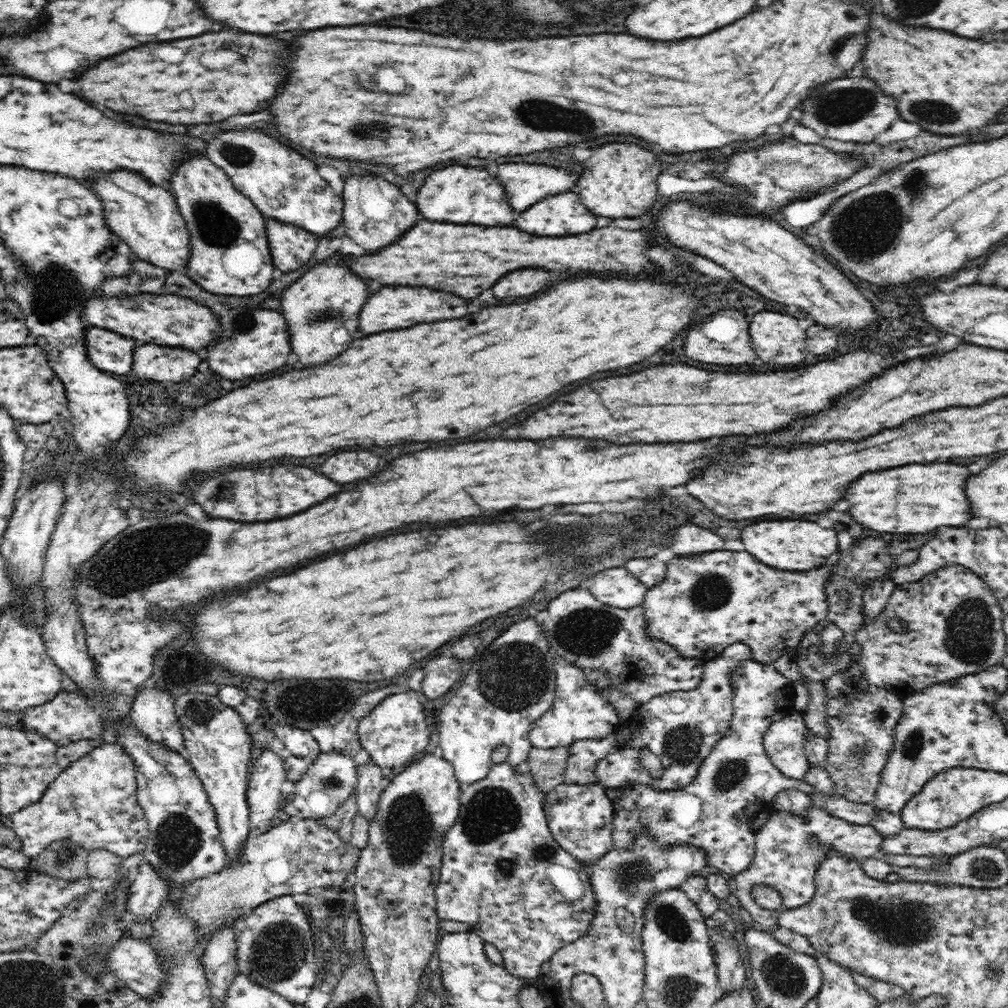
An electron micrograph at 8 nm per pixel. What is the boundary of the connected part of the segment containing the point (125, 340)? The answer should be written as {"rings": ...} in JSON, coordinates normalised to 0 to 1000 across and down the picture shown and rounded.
{"rings":[[[87,325],[85,345],[88,357],[105,371],[127,371],[131,367],[133,335],[103,325]]]}

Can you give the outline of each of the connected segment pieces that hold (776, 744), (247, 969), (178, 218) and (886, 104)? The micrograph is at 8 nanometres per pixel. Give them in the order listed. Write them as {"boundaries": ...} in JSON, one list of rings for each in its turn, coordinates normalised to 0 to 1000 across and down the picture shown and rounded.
{"boundaries":[[[[787,706],[768,716],[756,730],[757,740],[768,760],[788,774],[796,774],[804,762],[798,742],[801,724],[796,706]]],[[[288,887],[278,888],[266,895],[261,895],[252,903],[246,904],[241,912],[236,912],[234,924],[234,959],[236,965],[244,966],[248,973],[274,983],[291,995],[302,995],[314,974],[315,957],[313,950],[313,938],[308,923],[307,909],[300,900],[296,900]]],[[[129,169],[97,173],[89,179],[91,188],[103,202],[105,223],[125,240],[133,256],[166,268],[177,268],[183,260],[187,260],[189,249],[188,229],[168,186],[147,181],[141,173],[133,173]]],[[[861,76],[827,77],[815,83],[802,101],[796,103],[794,122],[806,127],[816,139],[828,137],[837,141],[865,141],[869,133],[881,129],[891,119],[889,99],[877,93],[871,83]]]]}

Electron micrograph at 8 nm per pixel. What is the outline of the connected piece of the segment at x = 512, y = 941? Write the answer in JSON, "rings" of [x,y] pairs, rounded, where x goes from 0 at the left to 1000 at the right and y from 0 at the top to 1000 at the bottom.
{"rings":[[[503,755],[489,758],[478,775],[460,780],[454,812],[438,833],[437,869],[432,881],[435,913],[466,918],[467,924],[497,944],[499,959],[525,976],[552,942],[584,925],[591,905],[585,868],[577,854],[562,845],[549,830],[542,813],[541,791],[525,766],[514,768]]]}

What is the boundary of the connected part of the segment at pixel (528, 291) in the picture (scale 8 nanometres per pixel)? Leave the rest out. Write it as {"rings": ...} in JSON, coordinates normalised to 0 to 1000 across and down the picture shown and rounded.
{"rings":[[[514,266],[506,274],[498,274],[496,280],[490,282],[490,292],[494,296],[518,296],[530,294],[544,280],[544,270],[538,266]]]}

